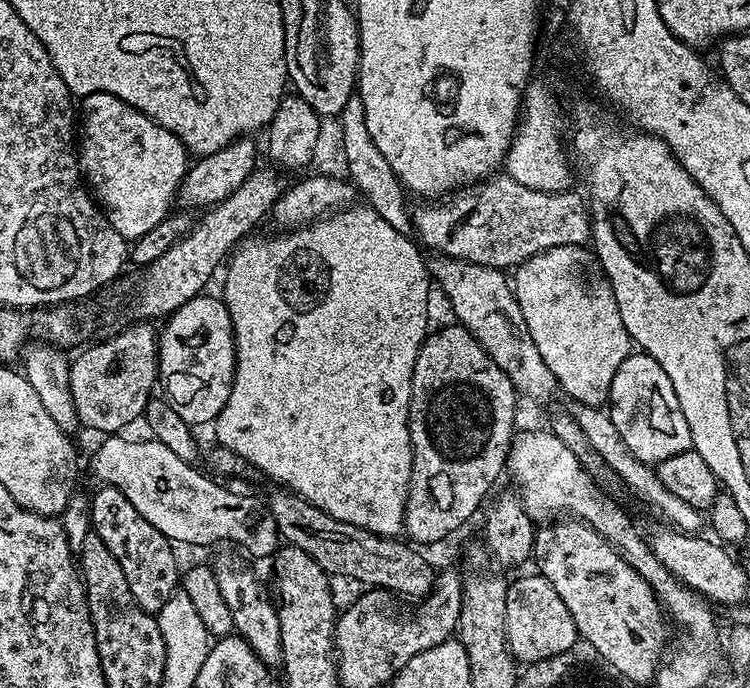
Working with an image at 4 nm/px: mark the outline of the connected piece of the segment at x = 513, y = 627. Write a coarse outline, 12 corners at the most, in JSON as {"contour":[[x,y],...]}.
{"contour":[[539,574],[508,585],[506,638],[521,665],[571,653],[566,602]]}

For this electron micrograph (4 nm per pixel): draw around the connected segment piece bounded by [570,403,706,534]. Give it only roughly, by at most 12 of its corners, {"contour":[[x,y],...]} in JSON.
{"contour":[[573,403],[570,413],[590,446],[630,491],[665,516],[696,534],[701,509],[660,484],[603,407]]}

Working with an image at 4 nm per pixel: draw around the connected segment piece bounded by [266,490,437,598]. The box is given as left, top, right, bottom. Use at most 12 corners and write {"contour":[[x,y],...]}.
{"contour":[[288,490],[266,500],[279,539],[329,577],[424,598],[437,573]]}

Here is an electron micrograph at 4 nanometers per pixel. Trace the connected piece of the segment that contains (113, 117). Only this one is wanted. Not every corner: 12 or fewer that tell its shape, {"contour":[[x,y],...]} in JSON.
{"contour":[[114,94],[83,97],[83,179],[129,242],[190,153]]}

